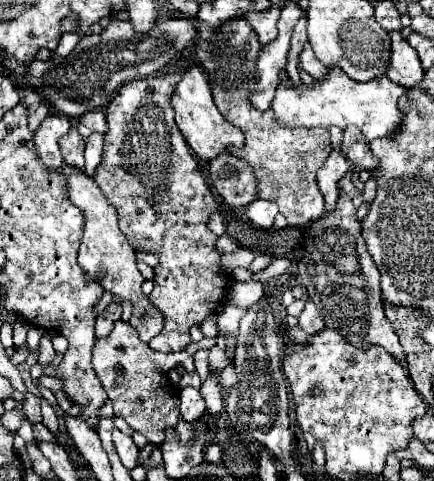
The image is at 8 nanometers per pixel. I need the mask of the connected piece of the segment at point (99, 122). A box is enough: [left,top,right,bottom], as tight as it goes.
[80,111,108,133]

